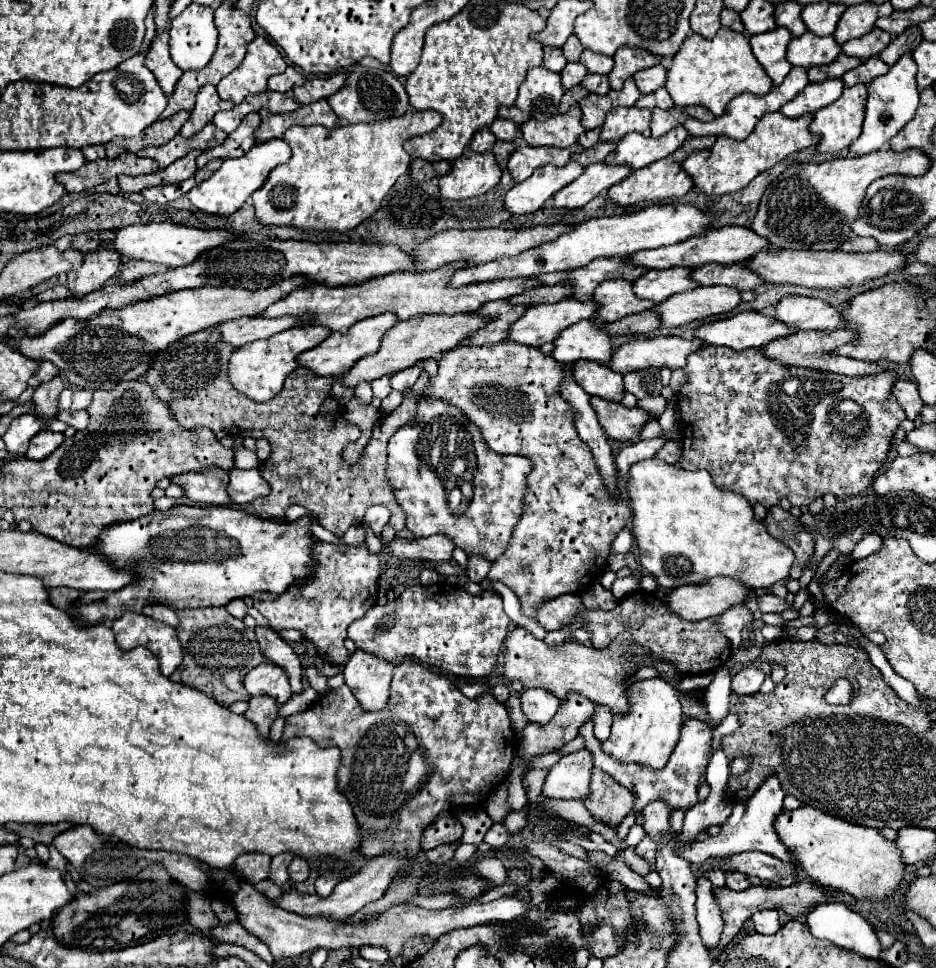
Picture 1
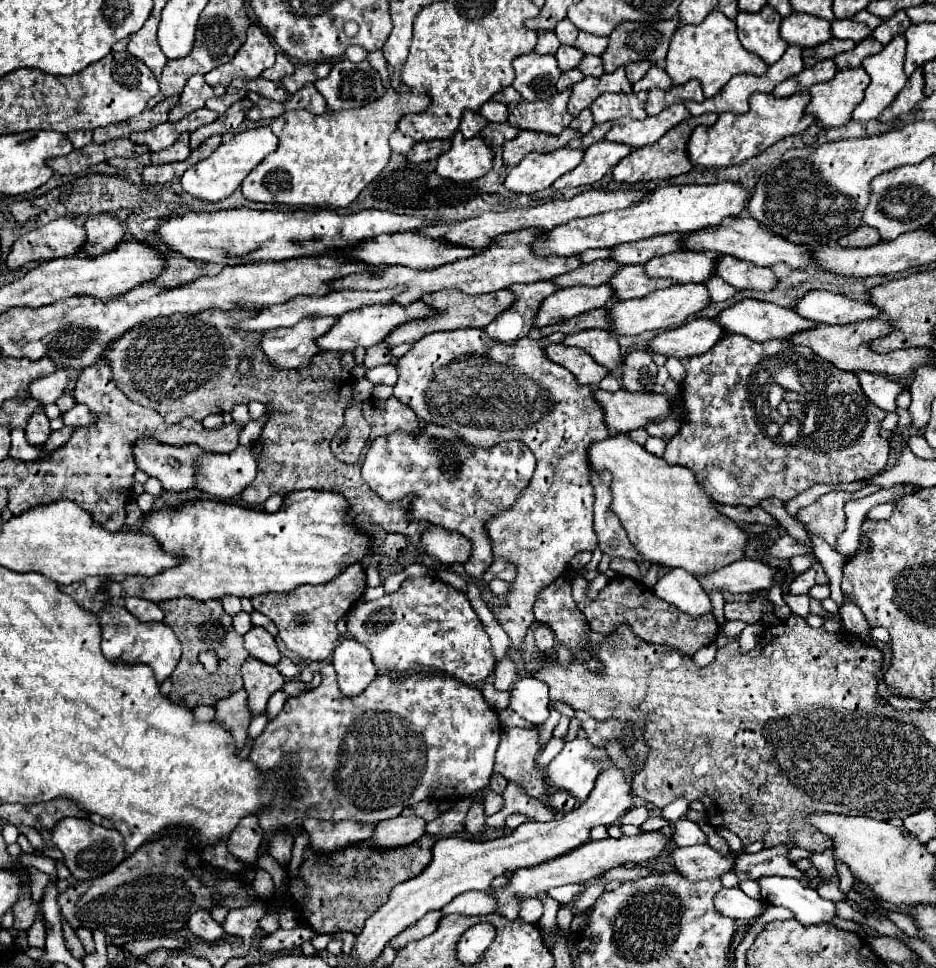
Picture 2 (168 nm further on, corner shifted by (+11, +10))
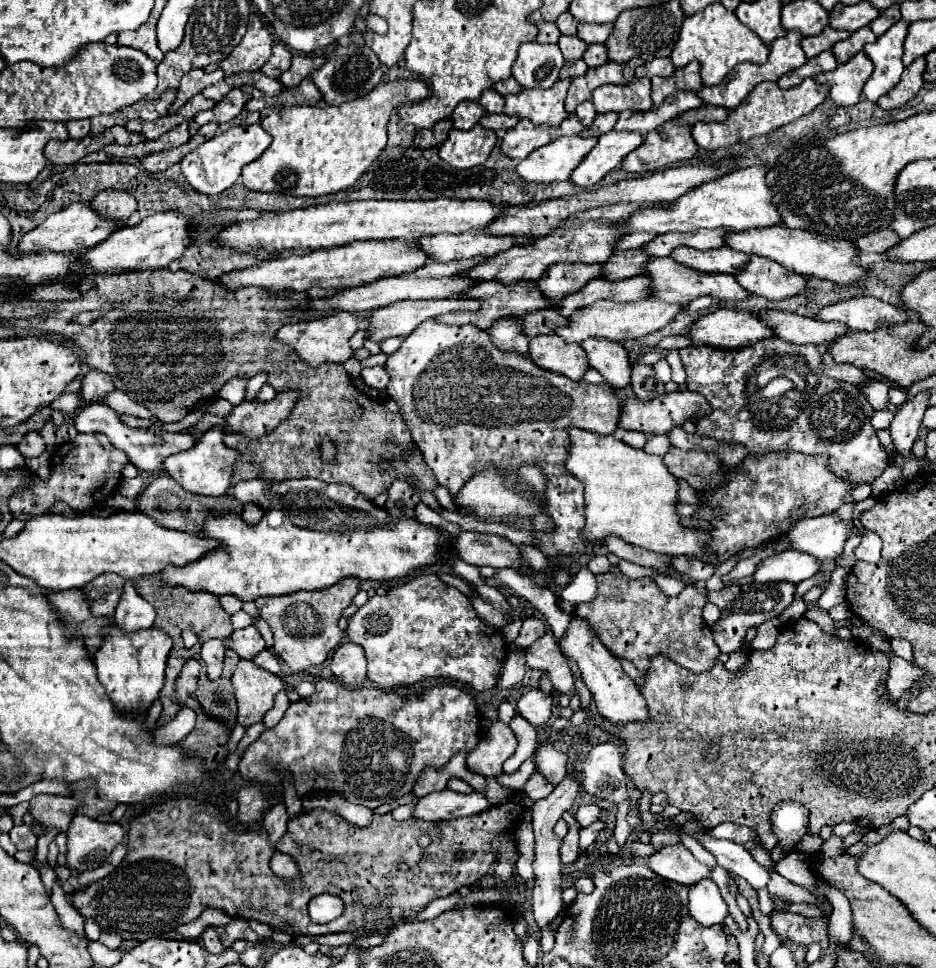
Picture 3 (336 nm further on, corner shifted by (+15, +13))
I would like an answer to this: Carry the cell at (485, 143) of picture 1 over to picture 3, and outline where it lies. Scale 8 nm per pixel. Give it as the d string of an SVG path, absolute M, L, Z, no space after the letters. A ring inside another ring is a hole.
M461 101L457 107L455 107L455 111L453 111L453 125L457 127L457 129L463 129L463 131L467 131L467 129L471 129L473 125L477 125L479 123L479 119L483 117L483 107L477 103L477 101Z

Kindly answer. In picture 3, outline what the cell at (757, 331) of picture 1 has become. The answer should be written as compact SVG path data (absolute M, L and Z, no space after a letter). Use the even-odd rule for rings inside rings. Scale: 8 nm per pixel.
M761 311L759 317L775 329L779 339L797 345L831 345L849 331L847 325L841 323L823 323L819 319L807 319L781 311Z

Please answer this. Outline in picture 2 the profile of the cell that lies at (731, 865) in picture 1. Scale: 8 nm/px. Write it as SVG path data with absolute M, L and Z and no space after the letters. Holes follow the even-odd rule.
M709 844L677 848L671 854L671 862L677 868L677 872L681 872L689 880L719 878L723 872L729 872L733 868L735 858L735 852L723 856Z

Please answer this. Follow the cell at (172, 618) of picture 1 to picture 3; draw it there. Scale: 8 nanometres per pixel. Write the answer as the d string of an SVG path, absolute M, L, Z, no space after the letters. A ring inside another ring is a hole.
M133 583L125 585L125 593L117 605L117 611L113 615L113 623L123 631L123 633L133 633L139 629L149 629L153 627L155 613L149 603L135 593Z

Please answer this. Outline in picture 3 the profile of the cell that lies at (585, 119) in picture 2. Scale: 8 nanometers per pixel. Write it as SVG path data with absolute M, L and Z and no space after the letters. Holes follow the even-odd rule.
M583 101L583 103L575 109L575 113L577 113L579 121L581 121L585 127L589 127L589 125L595 121L595 115L597 115L597 111L595 111L595 107L593 107L591 101Z

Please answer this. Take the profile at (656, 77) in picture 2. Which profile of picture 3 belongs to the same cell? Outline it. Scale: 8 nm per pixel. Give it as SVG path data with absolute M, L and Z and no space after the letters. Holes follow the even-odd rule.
M653 59L649 63L643 63L637 71L635 71L635 77L641 79L641 77L655 77L655 75L661 75L661 77L671 77L675 71L671 59Z

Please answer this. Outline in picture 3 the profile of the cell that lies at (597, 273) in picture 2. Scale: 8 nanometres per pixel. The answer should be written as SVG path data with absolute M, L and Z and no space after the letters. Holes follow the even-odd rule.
M629 249L629 251L617 251L603 267L605 267L605 279L609 281L621 281L633 275L641 275L645 271L647 261L651 255L645 249Z

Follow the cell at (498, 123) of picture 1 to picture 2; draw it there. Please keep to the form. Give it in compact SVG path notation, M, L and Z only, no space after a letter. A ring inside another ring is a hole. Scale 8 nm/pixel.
M489 100L483 104L483 108L479 110L479 114L487 120L487 122L507 122L507 106L495 100Z

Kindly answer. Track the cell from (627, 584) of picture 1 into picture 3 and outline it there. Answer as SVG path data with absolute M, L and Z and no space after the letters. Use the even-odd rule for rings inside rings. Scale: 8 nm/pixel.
M581 569L573 577L573 581L561 591L561 595L559 595L561 609L571 615L579 603L591 601L595 597L595 585L597 585L595 575L589 569Z

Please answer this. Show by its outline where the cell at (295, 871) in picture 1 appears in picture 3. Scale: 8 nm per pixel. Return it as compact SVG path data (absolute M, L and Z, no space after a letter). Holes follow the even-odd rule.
M283 801L275 803L275 805L265 813L263 823L265 823L265 829L267 829L271 841L279 841L281 835L285 835L287 821L289 821L289 815L287 815L287 807L285 807Z

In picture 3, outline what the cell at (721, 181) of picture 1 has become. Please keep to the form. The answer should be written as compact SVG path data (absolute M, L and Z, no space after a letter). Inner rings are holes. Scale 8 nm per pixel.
M805 79L801 85L791 89L781 89L777 83L757 85L757 89L753 89L753 93L749 93L749 97L737 109L733 109L723 123L697 123L693 127L693 139L703 149L731 147L737 141L747 141L755 135L767 135L769 131L811 113L819 103L825 101L827 95L829 85L821 85L813 79Z

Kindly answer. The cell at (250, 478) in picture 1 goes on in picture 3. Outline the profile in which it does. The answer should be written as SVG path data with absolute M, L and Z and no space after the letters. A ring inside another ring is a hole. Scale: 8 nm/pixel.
M213 425L205 435L201 435L201 439L197 441L195 447L191 447L189 451L177 453L167 457L167 461L163 461L163 471L173 477L183 489L197 493L197 495L213 495L219 497L221 493L227 493L227 489L231 487L231 475L233 475L233 463L237 459L237 451L229 449L223 445L223 435L221 433L221 425Z

